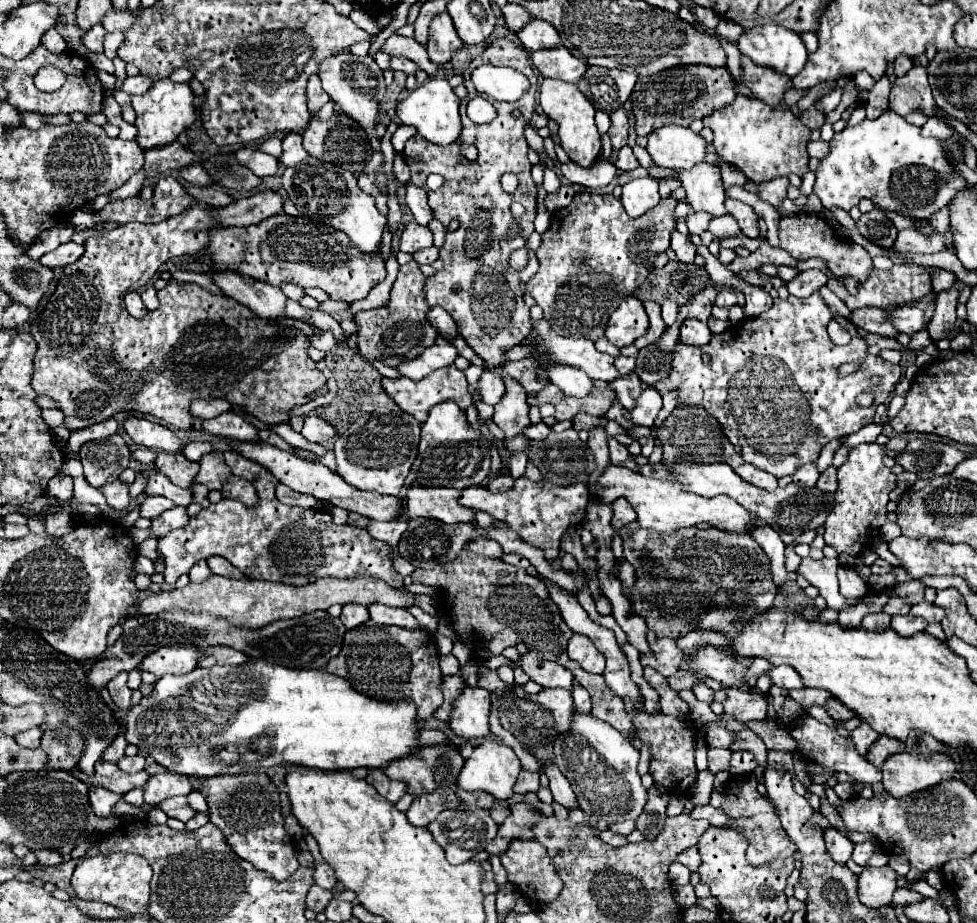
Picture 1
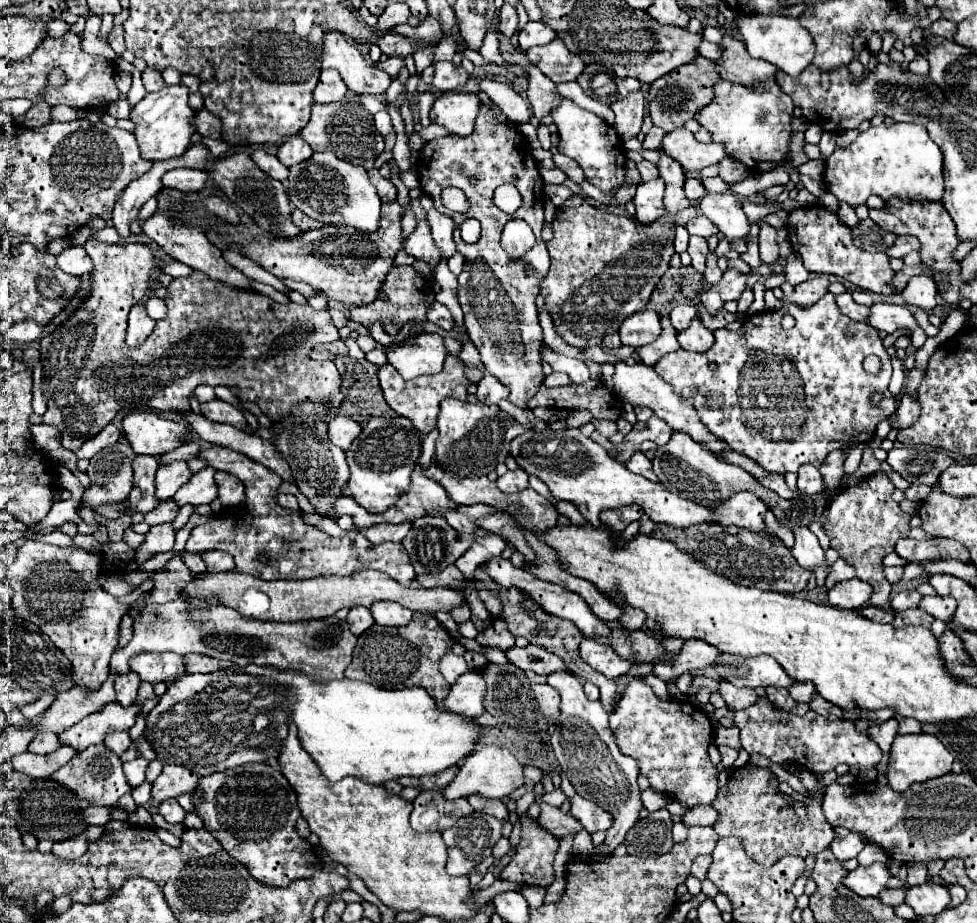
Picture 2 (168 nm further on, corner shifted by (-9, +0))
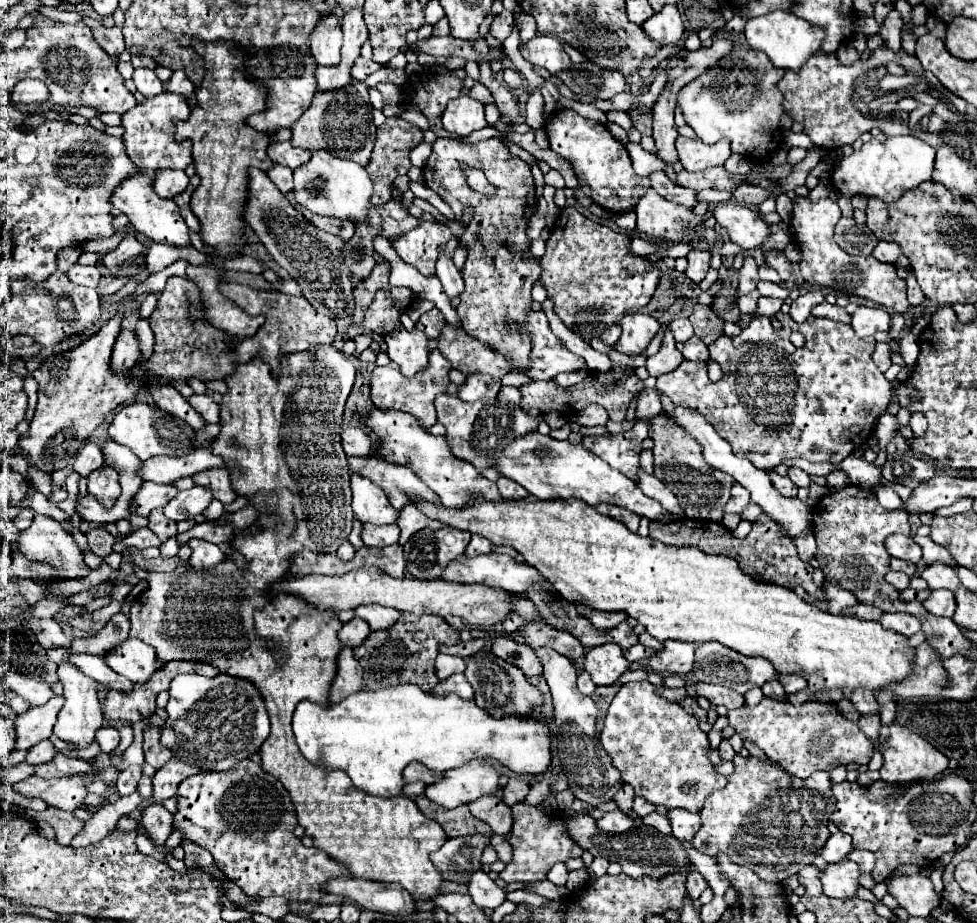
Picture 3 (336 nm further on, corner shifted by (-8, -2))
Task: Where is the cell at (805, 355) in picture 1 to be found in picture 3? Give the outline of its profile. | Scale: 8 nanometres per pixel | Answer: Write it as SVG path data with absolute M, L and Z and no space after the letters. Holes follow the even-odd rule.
M778 311L776 317L784 325L780 331L772 329L770 317L754 315L740 335L722 335L710 345L710 361L716 361L722 367L720 381L712 383L708 379L708 363L682 361L676 371L658 377L656 389L668 395L674 405L690 405L690 409L698 409L716 433L732 445L732 451L738 457L752 461L758 469L774 469L784 459L794 457L812 463L840 463L868 441L876 419L886 413L892 399L892 383L872 361L876 341L872 337L860 339L850 325L830 319L810 317L806 323L798 325L782 311ZM792 331L800 331L806 337L802 349L796 349L790 343Z

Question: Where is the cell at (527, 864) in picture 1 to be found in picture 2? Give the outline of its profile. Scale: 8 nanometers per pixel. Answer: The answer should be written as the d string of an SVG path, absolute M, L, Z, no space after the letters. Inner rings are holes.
M521 817L521 841L509 865L501 871L501 879L519 885L549 887L555 881L553 859L557 847L557 837L543 831L533 819Z

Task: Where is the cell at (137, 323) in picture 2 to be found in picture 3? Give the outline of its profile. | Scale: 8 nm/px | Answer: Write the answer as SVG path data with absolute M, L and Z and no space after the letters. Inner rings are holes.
M120 331L112 349L110 369L114 369L114 373L128 373L136 365L138 357L140 357L140 349L134 331Z

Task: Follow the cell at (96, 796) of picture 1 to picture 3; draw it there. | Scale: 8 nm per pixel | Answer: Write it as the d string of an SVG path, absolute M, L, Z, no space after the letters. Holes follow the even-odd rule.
M48 807L44 813L36 813L36 811L26 811L26 817L32 821L46 821L54 831L56 831L56 843L62 847L68 847L72 837L82 829L82 821L76 819L72 813L56 809L56 807Z

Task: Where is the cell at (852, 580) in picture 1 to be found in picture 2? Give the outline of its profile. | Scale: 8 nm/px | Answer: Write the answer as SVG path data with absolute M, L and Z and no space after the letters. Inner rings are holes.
M857 577L847 579L837 583L831 591L829 591L829 603L841 609L857 609L861 605L865 605L869 601L873 593L873 587L865 581L859 581Z

